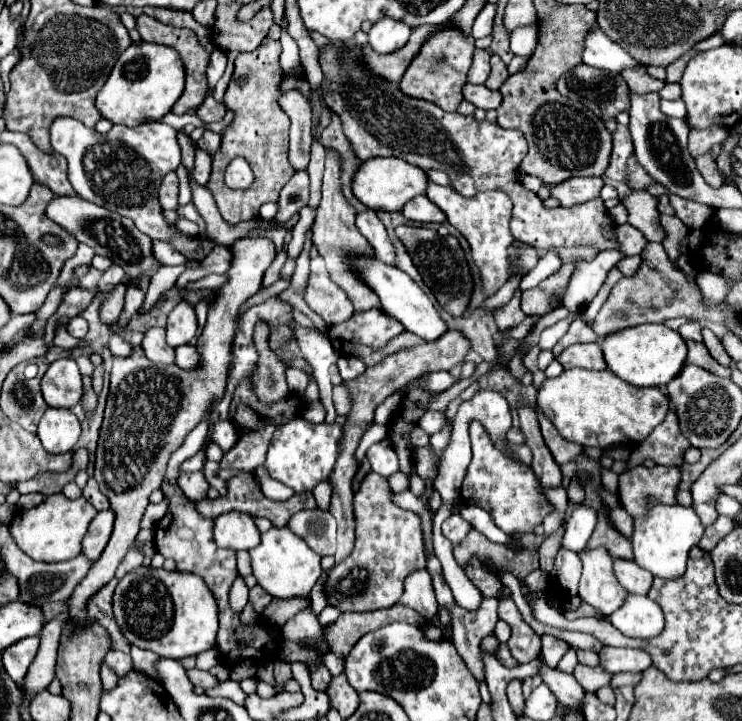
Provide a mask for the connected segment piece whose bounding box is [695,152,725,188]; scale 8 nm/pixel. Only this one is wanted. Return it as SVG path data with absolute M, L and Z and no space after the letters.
M705 152L701 156L695 158L695 164L697 164L697 170L701 172L701 176L705 178L705 182L711 186L711 188L721 188L725 184L723 176L719 174L717 170L717 164L715 164L715 158L711 156L711 152Z

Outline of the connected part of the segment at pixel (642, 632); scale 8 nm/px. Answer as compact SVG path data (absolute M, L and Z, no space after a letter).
M635 594L627 596L627 602L615 614L609 616L609 622L621 634L625 634L629 638L655 638L663 632L663 626L665 626L665 618L663 618L663 612L661 612L659 604L651 602L649 596L635 596Z

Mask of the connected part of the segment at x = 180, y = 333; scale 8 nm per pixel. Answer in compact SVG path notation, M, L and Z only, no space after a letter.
M179 302L167 320L167 344L173 348L177 348L181 344L189 344L195 334L197 334L195 310L191 310L189 306L183 306L183 302Z

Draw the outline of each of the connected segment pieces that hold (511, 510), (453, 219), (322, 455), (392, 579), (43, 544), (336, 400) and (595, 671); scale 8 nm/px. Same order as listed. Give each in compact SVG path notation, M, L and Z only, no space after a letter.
M469 422L469 436L473 448L473 460L467 468L461 496L467 504L477 504L491 512L495 524L511 534L511 532L533 532L537 524L553 510L543 494L539 494L539 482L533 470L527 464L519 464L513 458L507 458L501 450L497 450L483 428L481 422Z
M429 182L427 186L427 198L437 204L445 214L451 226L455 226L469 242L473 262L479 266L481 274L481 290L491 296L495 294L511 276L513 276L513 266L511 266L511 254L509 246L515 246L515 238L509 230L509 218L511 218L511 198L501 192L479 192L473 198L465 198L457 194L451 186L439 186Z
M295 418L287 422L285 426L279 426L271 438L265 468L269 470L271 478L283 482L285 486L293 488L295 492L313 490L323 478L329 478L335 460L337 460L337 448L341 438L341 426L339 424L313 424L305 418Z
M369 472L355 492L353 500L357 538L353 552L331 568L325 584L327 602L343 612L369 612L389 608L403 594L403 578L417 568L425 568L421 518L415 512L403 510L391 502L387 480Z
M53 494L47 496L39 506L17 512L9 524L9 530L29 558L39 562L63 562L81 554L81 540L95 514L97 510L85 498L69 500L63 494Z
M343 384L333 388L333 406L337 410L337 416L345 416L351 408L351 398L347 398L347 392L343 390Z
M577 664L573 670L573 676L583 686L585 692L595 692L601 686L607 686L611 682L611 674L603 668L589 668L583 664Z

